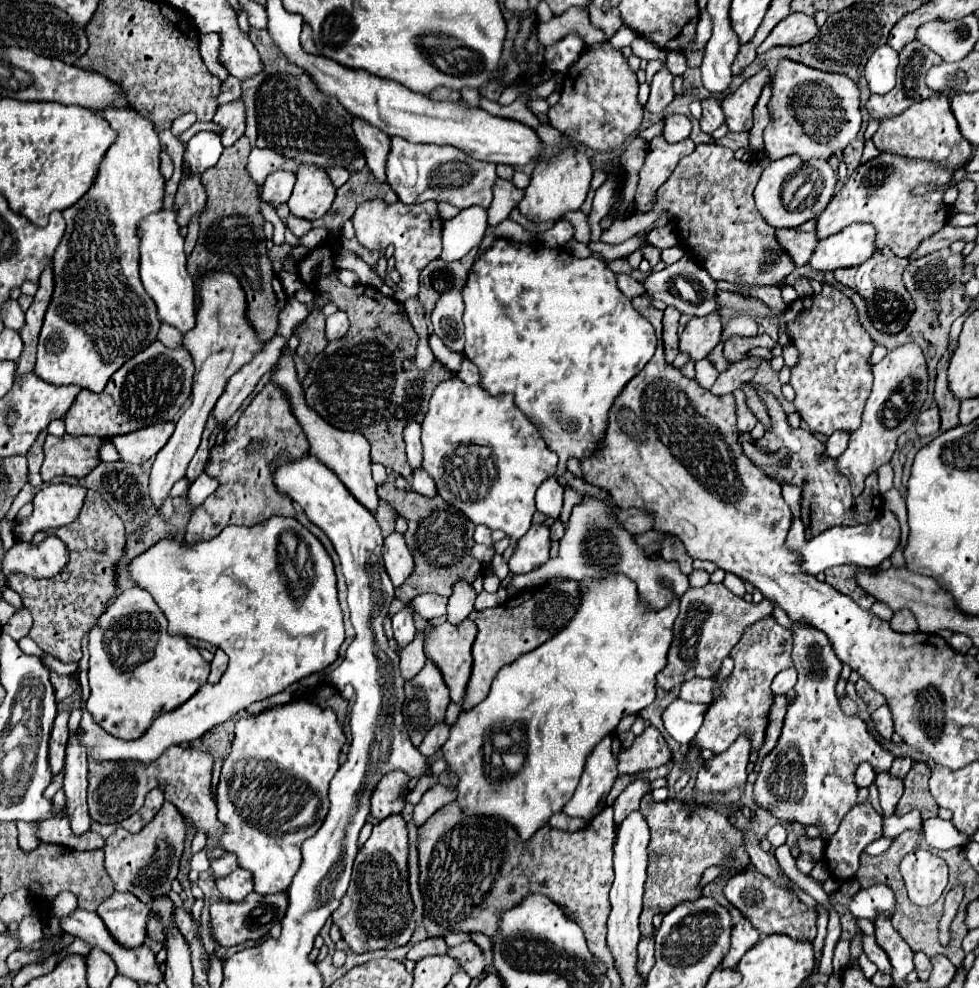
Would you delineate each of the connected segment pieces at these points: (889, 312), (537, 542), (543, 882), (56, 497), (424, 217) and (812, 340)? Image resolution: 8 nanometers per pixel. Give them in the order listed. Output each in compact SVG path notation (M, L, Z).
M883 247L869 261L851 267L853 271L849 271L849 273L839 273L839 269L835 269L835 279L839 283L855 289L857 293L861 293L867 299L869 311L871 311L871 317L873 317L877 329L881 329L885 333L899 333L907 325L907 321L915 309L911 295L907 293L905 285L901 283L901 273L909 263L911 263L911 259L897 257L895 253L891 253L891 249Z
M531 525L531 529L517 541L509 559L511 573L529 573L549 561L549 527Z
M453 801L439 811L435 811L417 831L417 851L419 851L419 887L423 895L423 925L431 937L445 937L449 931L479 931L485 935L495 935L499 931L501 911L509 911L519 905L529 893L545 893L553 903L565 909L567 915L575 917L577 925L585 931L589 951L595 959L611 967L609 949L605 945L607 917L611 913L609 889L613 881L613 841L615 823L613 809L605 807L585 829L575 833L541 827L529 841L521 841L511 825L501 819L489 817L465 817L459 805Z
M57 483L47 485L33 497L33 515L27 519L19 519L13 525L13 533L17 541L31 541L35 533L45 529L57 529L63 525L73 523L81 509L87 495L87 487L83 485L69 485Z
M379 199L367 201L357 207L353 215L353 225L357 231L357 241L369 249L369 251L381 251L381 247L393 245L395 253L395 267L401 275L401 297L399 301L409 299L411 295L419 293L419 275L441 253L441 217L437 213L437 203L427 201L419 205L405 205L405 203L393 203L387 205Z
M823 283L821 293L799 297L781 313L773 313L773 309L757 297L745 297L721 289L715 293L715 301L717 309L729 309L731 313L757 313L767 317L795 345L799 351L799 361L791 369L791 387L795 389L793 405L813 433L829 437L839 429L855 431L859 427L861 413L873 383L869 357L875 341L865 327L861 327L859 311L845 293L829 283Z

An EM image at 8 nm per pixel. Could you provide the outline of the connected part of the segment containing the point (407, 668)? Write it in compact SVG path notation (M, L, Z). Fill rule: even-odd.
M423 631L415 633L415 639L399 651L401 657L401 675L405 679L413 679L421 667L425 665L425 653L423 653Z

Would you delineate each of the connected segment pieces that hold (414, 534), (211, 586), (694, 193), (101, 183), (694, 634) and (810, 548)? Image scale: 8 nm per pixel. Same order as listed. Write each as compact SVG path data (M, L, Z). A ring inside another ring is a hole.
M385 481L383 485L379 485L377 495L389 501L397 509L397 513L401 513L409 523L405 531L405 541L415 559L415 569L407 577L407 581L395 589L399 601L409 603L421 593L435 593L449 598L451 585L455 581L459 581L461 577L475 581L475 577L481 575L481 563L475 557L471 557L475 525L459 509L455 509L451 503L445 503L439 495L423 497L415 491L397 489L393 481Z
M273 515L269 521L257 523L253 527L229 525L221 531L221 535L193 547L185 547L183 541L163 539L155 547L133 559L133 563L129 565L129 573L131 579L135 579L139 587L147 589L157 605L163 609L171 633L203 639L221 647L229 655L229 667L219 683L201 687L191 697L191 701L185 701L169 713L161 713L141 737L129 741L113 737L93 721L85 707L90 694L88 670L80 672L82 718L77 737L81 747L85 747L87 751L87 759L139 761L143 765L149 765L165 749L199 739L205 731L227 721L237 711L283 691L305 675L325 669L339 657L339 647L345 639L345 631L341 607L337 601L337 579L333 571L333 561L321 541L295 517ZM283 539L297 539L295 549L287 549L287 545L283 545ZM295 555L299 555L299 575L295 571Z
M699 143L695 151L683 161L679 161L677 169L671 173L669 181L661 185L661 189L655 193L655 203L645 213L629 215L623 221L613 221L613 225L603 231L601 241L605 243L623 243L625 239L631 239L639 231L649 231L661 215L671 217L671 225L675 227L675 233L679 237L679 245L685 249L687 255L695 257L699 265L713 277L723 279L737 285L783 285L783 279L795 269L789 253L779 245L775 237L775 227L771 227L761 213L755 207L753 201L753 189L763 173L763 165L757 159L735 159L733 151L729 147L717 145L717 143Z
M107 109L103 111L103 117L119 133L119 137L113 147L109 147L95 185L81 201L63 211L67 229L53 257L55 289L39 335L35 363L39 365L35 373L43 381L55 385L73 383L93 389L95 393L101 393L105 389L109 377L123 363L127 363L131 357L135 357L135 353L143 351L157 339L161 327L157 307L143 289L139 277L139 221L151 213L159 213L163 209L165 197L165 179L159 173L159 135L155 133L151 121L127 109ZM97 343L105 343L105 361L97 349Z
M707 583L701 589L687 589L679 599L681 611L673 623L673 643L669 647L667 667L657 675L661 689L673 689L691 677L713 677L721 661L731 653L743 635L743 629L775 607L767 597L761 603L749 603L743 597L731 593L723 583Z
M885 511L885 515L879 515L875 521L867 523L867 525L855 525L855 527L831 527L825 529L823 533L815 535L813 539L807 537L801 519L795 519L785 547L795 551L799 555L801 561L801 569L809 575L817 575L829 567L841 565L841 563L853 563L853 565L863 565L863 567L879 567L883 563L883 559L887 559L897 543L899 543L899 521L891 511Z

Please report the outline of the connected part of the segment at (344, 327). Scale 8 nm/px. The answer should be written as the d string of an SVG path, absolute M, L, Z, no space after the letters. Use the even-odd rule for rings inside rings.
M337 311L331 317L327 317L327 327L325 327L325 335L327 341L335 341L345 337L345 333L349 331L349 319L345 311Z

